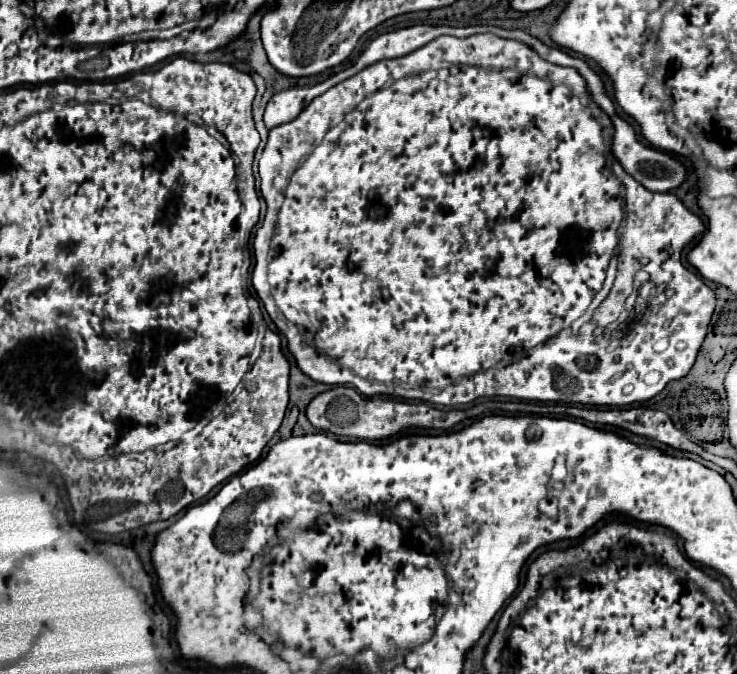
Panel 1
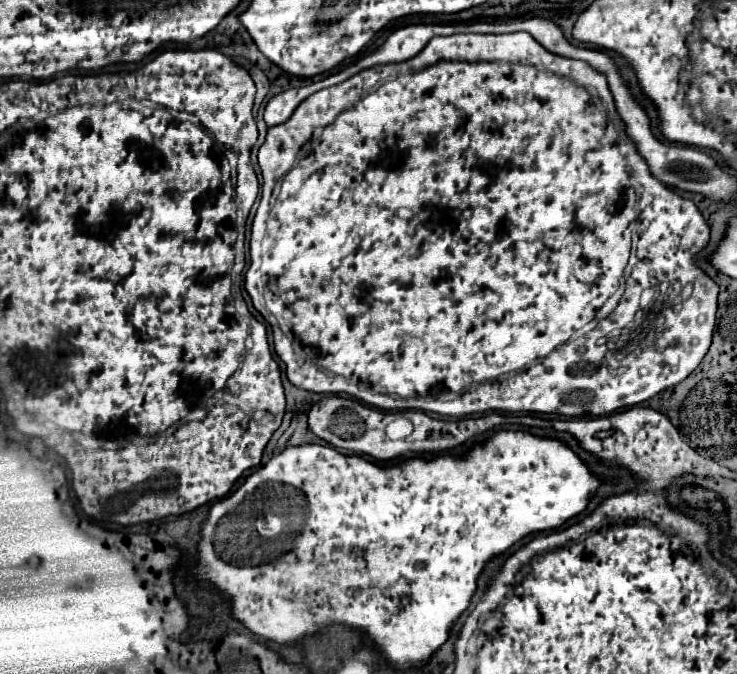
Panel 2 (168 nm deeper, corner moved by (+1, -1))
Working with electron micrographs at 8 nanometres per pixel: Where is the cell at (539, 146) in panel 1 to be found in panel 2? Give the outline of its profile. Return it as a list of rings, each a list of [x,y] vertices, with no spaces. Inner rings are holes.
[[[526,32],[436,36],[418,56],[402,64],[372,66],[338,86],[324,88],[306,98],[288,122],[268,128],[266,140],[258,150],[258,166],[262,172],[262,204],[252,222],[252,264],[244,275],[246,291],[255,309],[270,325],[274,350],[286,364],[286,376],[290,378],[290,382],[298,388],[318,394],[346,392],[382,410],[424,410],[454,418],[486,410],[544,412],[572,418],[594,418],[636,406],[656,396],[658,392],[682,382],[688,374],[692,374],[692,370],[708,352],[712,342],[712,330],[716,324],[718,286],[710,276],[702,272],[700,266],[696,266],[696,254],[706,246],[710,238],[710,228],[694,202],[684,200],[682,196],[654,180],[644,162],[642,170],[634,170],[634,164],[630,164],[632,176],[628,174],[626,158],[620,152],[625,129],[625,124],[616,111],[615,102],[610,98],[608,82],[602,74],[592,70],[586,62],[550,54]],[[370,86],[378,88],[370,92]],[[276,180],[282,180],[282,184],[272,206],[270,198]],[[362,208],[366,208],[366,212],[362,212]],[[652,218],[656,222],[652,222]],[[652,224],[656,226],[650,228]],[[633,240],[636,240],[635,248],[639,261],[626,278],[624,294],[614,312],[594,326],[594,312],[618,288],[618,280],[628,262],[628,256],[631,255]],[[649,289],[653,291],[653,298],[650,298],[650,304],[642,308],[642,320],[639,320],[638,311],[636,312],[638,302],[643,290]],[[666,292],[669,292],[667,297],[670,297],[670,300],[672,297],[675,297],[675,300],[668,302]],[[658,308],[662,308],[660,318],[656,320],[660,326],[648,326],[644,336],[634,340],[634,336],[638,336],[638,328],[642,328],[642,324],[646,324],[650,316],[658,316]],[[635,320],[638,320],[638,323],[635,323]],[[628,322],[631,322],[631,328],[625,330],[624,326]],[[619,330],[622,334],[619,334]],[[624,334],[628,342],[624,342]],[[617,335],[618,342],[614,342],[612,338],[616,339]],[[630,340],[634,340],[636,346],[632,360],[626,360],[624,364],[602,364],[602,360],[606,360],[606,356],[614,352],[614,348],[610,348],[608,344],[622,348],[622,344],[630,344]],[[458,394],[460,400],[452,402]],[[422,398],[440,402],[426,402]]]

